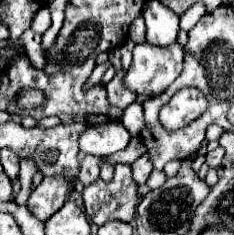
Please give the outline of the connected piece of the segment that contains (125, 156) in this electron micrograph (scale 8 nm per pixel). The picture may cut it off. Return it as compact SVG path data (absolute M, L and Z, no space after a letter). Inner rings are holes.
M133 137L125 149L115 153L114 155L108 156L107 160L114 166L116 166L118 163L131 164L145 152L146 148L140 137Z

